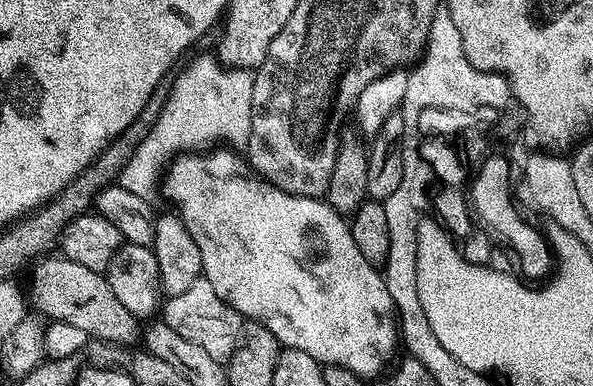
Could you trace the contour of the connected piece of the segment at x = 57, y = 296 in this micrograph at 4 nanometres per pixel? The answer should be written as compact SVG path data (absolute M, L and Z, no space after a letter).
M45 255L40 258L41 261L33 269L33 274L29 277L29 291L27 287L27 297L38 314L42 318L48 319L50 322L62 321L63 323L71 323L71 327L79 327L79 331L85 333L86 338L93 339L98 337L101 341L109 341L114 337L115 340L121 341L124 337L138 336L139 321L138 318L131 315L131 311L127 311L127 307L123 307L123 303L119 303L115 291L111 291L111 283L105 278L104 273L96 273L90 271L88 267L82 267L80 263L75 263L71 259L67 259L63 255Z

